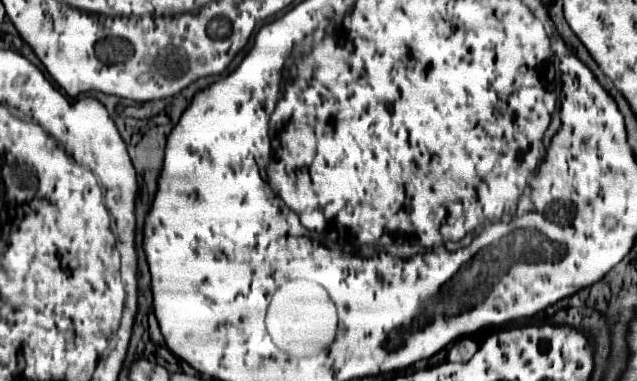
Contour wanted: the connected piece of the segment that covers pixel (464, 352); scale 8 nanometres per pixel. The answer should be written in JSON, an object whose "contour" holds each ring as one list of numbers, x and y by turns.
{"contour":[[461,339,457,341,451,349,449,349,449,361,451,363,467,363,475,353,477,353,479,345,473,339]]}

